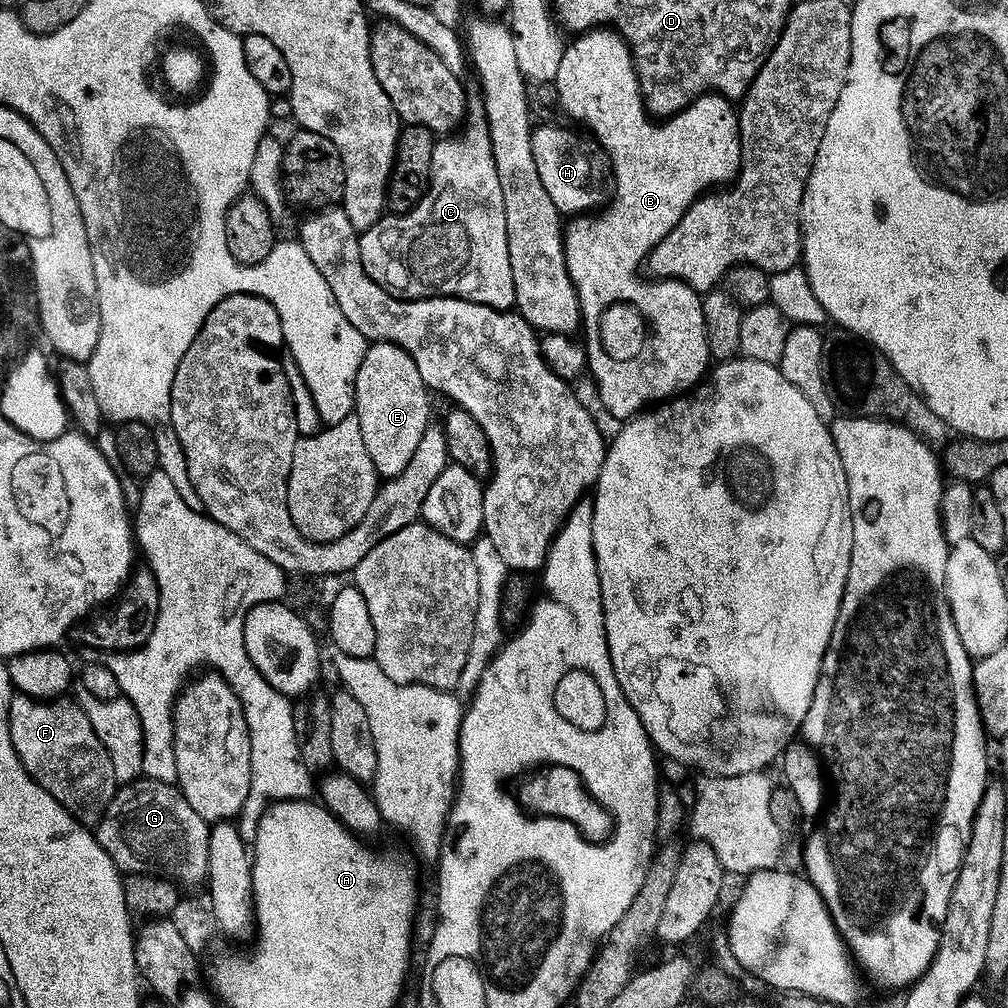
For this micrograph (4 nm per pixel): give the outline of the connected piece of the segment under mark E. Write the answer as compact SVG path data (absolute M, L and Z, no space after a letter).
M372 342L364 349L364 357L362 358L362 366L358 366L358 378L356 379L356 402L354 405L354 413L358 418L358 425L362 430L362 441L366 444L366 451L370 454L370 460L376 467L376 475L380 478L397 476L406 468L406 462L410 462L410 458L414 458L414 450L418 450L418 442L422 442L422 434L430 427L428 415L431 414L432 408L428 405L428 396L430 397L430 389L422 382L422 374L418 374L418 366L414 366L414 358L410 358L410 354L406 354L404 348L400 348L396 344L387 342Z

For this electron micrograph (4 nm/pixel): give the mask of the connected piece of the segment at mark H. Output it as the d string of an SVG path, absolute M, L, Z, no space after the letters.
M537 123L532 129L530 150L534 150L534 166L538 166L538 178L542 178L542 186L546 186L546 194L550 194L557 210L561 214L584 214L580 212L607 205L612 199L614 188L611 183L604 184L591 158L580 149L579 142L568 130L567 127L552 123Z

